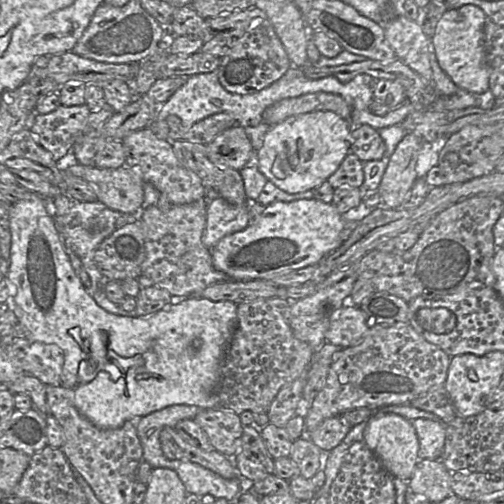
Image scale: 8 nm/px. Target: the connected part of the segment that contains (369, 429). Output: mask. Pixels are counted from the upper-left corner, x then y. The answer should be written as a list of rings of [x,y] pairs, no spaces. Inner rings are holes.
[[[397,414],[371,417],[364,431],[364,441],[393,478],[409,481],[419,462],[419,440],[411,421]]]

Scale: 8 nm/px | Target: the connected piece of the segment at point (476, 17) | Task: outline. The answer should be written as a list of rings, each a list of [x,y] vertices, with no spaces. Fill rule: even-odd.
[[[477,6],[449,9],[439,19],[432,37],[432,51],[441,69],[459,88],[477,95],[489,94],[489,71],[484,56],[485,13]]]

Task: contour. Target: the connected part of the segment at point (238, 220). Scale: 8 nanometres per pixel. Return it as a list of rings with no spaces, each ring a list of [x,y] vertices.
[[[222,197],[212,199],[207,207],[206,227],[202,242],[211,250],[220,240],[247,228],[250,202],[233,205]]]

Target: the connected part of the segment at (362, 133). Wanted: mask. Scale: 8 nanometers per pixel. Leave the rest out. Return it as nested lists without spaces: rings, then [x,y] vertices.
[[[363,124],[351,130],[350,151],[362,162],[380,160],[385,154],[385,143],[379,132]]]

